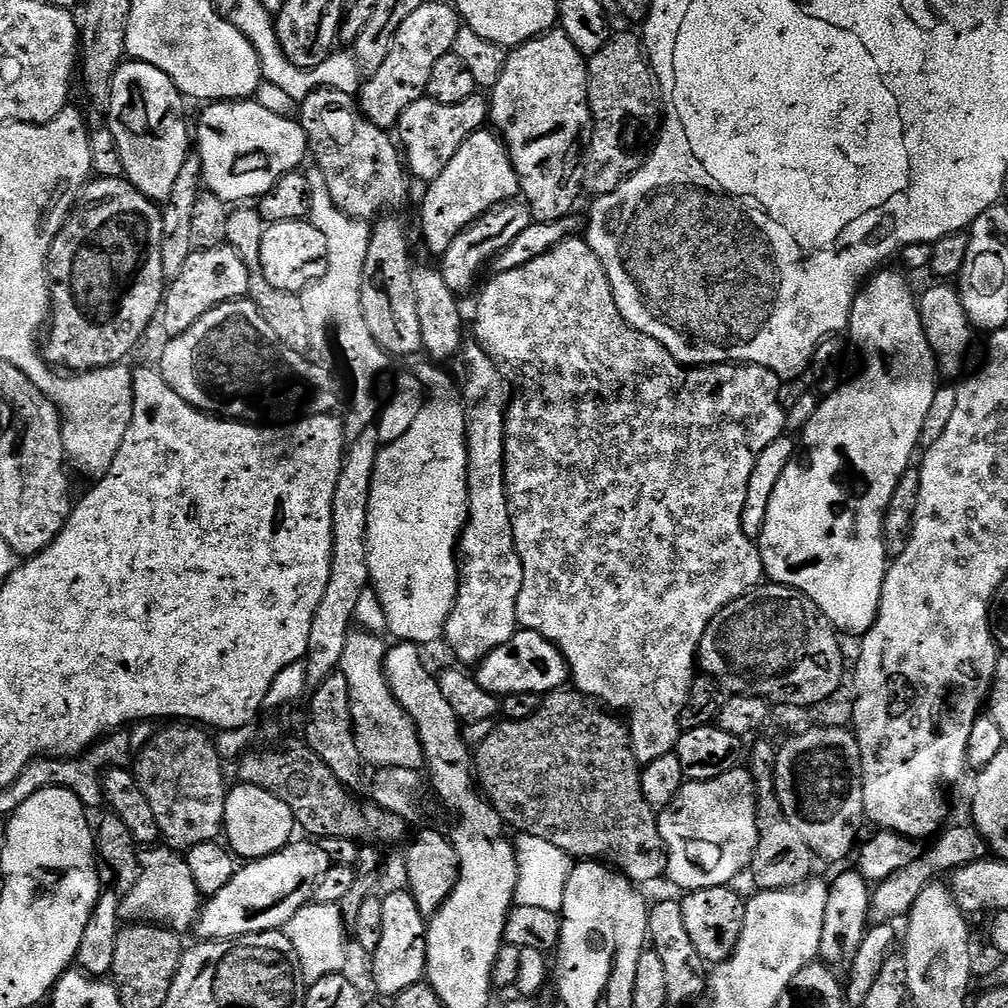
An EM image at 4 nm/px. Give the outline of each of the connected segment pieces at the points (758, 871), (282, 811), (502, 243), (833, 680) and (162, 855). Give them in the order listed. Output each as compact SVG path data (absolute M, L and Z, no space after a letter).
M757 739L756 745L751 745L750 771L752 781L756 783L756 821L758 822L758 846L754 850L754 858L750 865L750 877L757 889L765 892L782 890L783 888L798 888L813 875L812 863L814 857L806 838L794 830L794 826L786 818L782 806L776 797L776 781L774 765L776 763L777 745L768 740Z
M237 783L229 791L226 798L223 835L228 836L227 847L231 848L241 861L261 860L263 856L282 850L293 839L292 831L297 831L297 828L290 806L274 798L274 794L258 786L242 783Z
M509 202L491 208L485 216L480 216L473 224L463 228L442 253L441 260L444 261L438 264L442 278L446 278L446 286L450 286L450 290L457 294L468 292L472 287L475 289L480 271L487 269L497 254L506 250L506 246L510 246L510 242L514 242L514 238L518 238L518 234L522 234L522 230L526 230L526 226L533 222L532 210L527 203Z
M764 582L742 598L730 602L730 606L706 626L698 653L698 668L703 675L715 680L725 693L760 696L772 706L785 704L788 708L812 708L815 704L826 703L844 680L844 652L840 649L839 638L838 629L809 596L785 584Z
M152 846L140 852L136 883L120 900L123 923L154 923L171 928L178 934L190 932L199 919L202 893L194 883L187 859L166 846Z

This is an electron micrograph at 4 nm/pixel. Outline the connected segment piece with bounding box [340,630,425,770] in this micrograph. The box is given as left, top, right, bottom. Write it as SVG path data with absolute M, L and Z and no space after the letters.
M354 630L347 638L346 650L340 671L350 685L353 713L360 714L364 708L364 716L368 724L378 731L384 732L384 744L361 743L360 753L369 765L376 764L381 768L415 768L425 767L424 751L416 724L404 715L404 707L396 701L384 674L384 659L387 656L387 645L376 636L360 630Z

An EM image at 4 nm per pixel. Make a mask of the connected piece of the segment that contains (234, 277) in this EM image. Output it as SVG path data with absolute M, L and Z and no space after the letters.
M221 246L193 250L190 258L186 258L186 266L182 266L178 278L167 285L158 324L164 327L165 337L186 334L186 330L190 330L190 326L194 326L202 314L220 304L247 297L249 286L250 274L246 262L242 262L232 248Z

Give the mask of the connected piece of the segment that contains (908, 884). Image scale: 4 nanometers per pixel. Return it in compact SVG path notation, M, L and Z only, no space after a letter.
M956 824L953 828L945 827L939 833L938 839L932 842L937 844L930 845L928 849L925 847L917 860L902 866L902 870L890 874L890 878L879 881L872 888L868 911L868 918L872 924L892 924L897 922L896 920L903 921L914 906L918 894L922 894L922 890L928 888L929 884L937 878L943 877L940 876L943 872L951 874L957 868L973 864L975 860L983 860L989 855L988 843L981 838L975 827L965 824Z

